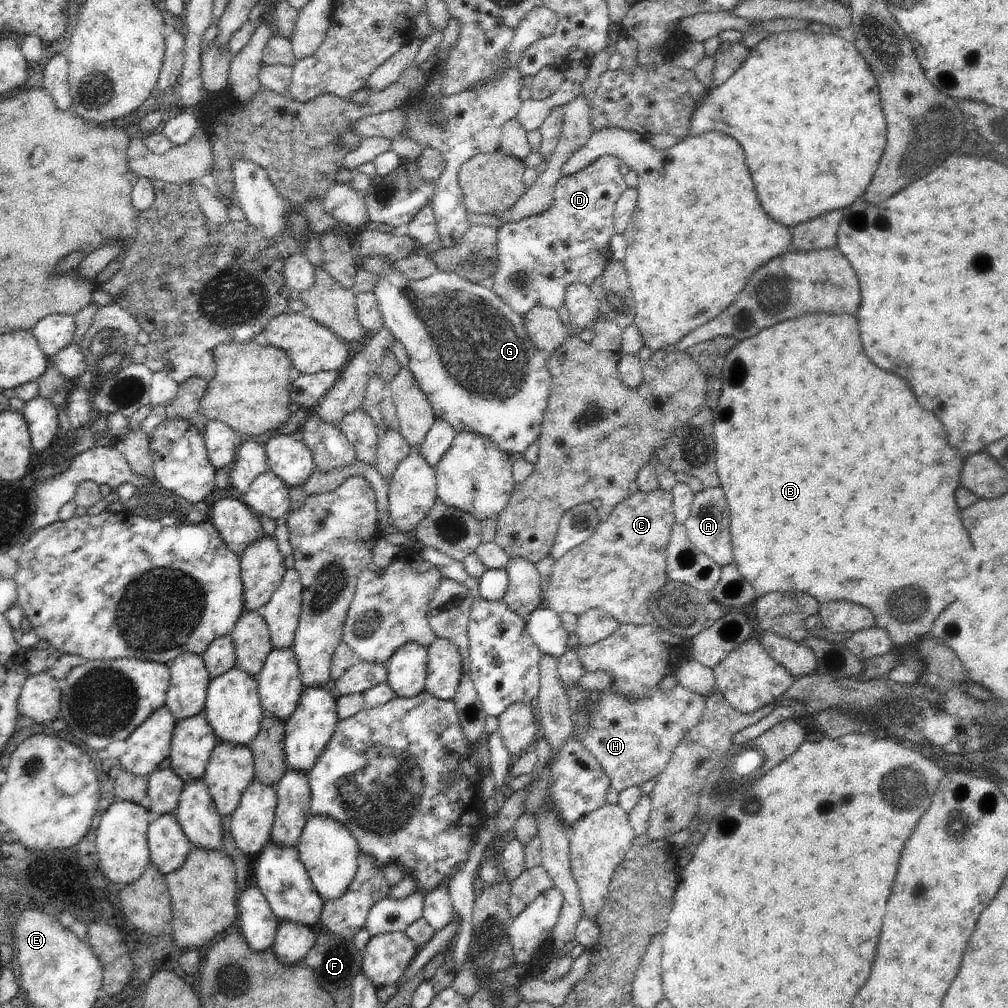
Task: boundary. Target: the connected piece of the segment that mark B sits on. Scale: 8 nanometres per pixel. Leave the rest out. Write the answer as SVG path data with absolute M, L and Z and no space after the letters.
M816 312L816 314L804 314L800 318L794 318L794 320L786 320L782 324L775 324L770 326L770 328L765 328L762 332L758 332L756 336L752 338L747 338L741 340L732 350L730 354L726 357L724 361L724 366L722 367L722 380L723 387L721 394L719 395L720 400L718 400L718 406L714 410L714 430L713 436L716 440L716 452L718 452L718 462L716 462L717 477L720 476L720 484L722 488L726 490L725 497L729 508L729 531L731 534L731 545L734 557L734 562L736 563L738 572L742 575L744 580L747 580L756 590L758 596L763 596L768 593L780 591L780 592L800 592L809 594L813 596L819 603L826 601L846 601L852 604L857 604L868 608L870 612L874 615L875 626L882 628L890 635L892 639L893 649L898 650L898 664L894 666L893 670L890 670L888 678L893 680L898 684L914 684L916 682L922 681L922 676L924 674L924 662L916 650L916 644L922 640L922 636L926 636L934 624L934 620L940 616L940 612L944 608L948 608L956 598L958 594L962 592L964 588L964 580L968 578L968 570L970 568L978 568L978 560L974 556L974 546L970 544L970 538L968 538L968 532L964 530L964 524L960 522L960 510L956 498L956 489L961 485L960 473L962 472L964 455L957 454L952 456L952 460L943 460L942 451L944 446L946 446L946 428L942 426L942 422L936 418L936 414L928 412L928 410L922 410L914 392L910 390L908 382L892 372L886 372L886 370L880 370L876 368L868 356L864 354L862 350L862 344L860 344L860 336L858 336L858 324L856 324L856 318L854 316L832 316L832 314L826 314L826 312Z

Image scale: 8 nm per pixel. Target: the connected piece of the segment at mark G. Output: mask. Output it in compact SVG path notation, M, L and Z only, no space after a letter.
M368 256L368 258L361 258L358 261L361 262L359 266L363 270L374 272L374 274L380 276L380 280L376 282L376 286L371 291L376 294L378 308L380 308L380 314L383 318L383 326L386 326L394 334L394 337L404 345L409 356L408 368L411 369L416 384L422 389L422 392L428 398L428 402L432 405L435 420L448 422L452 426L452 430L457 433L471 432L480 436L488 436L488 440L492 440L496 444L496 448L500 448L508 454L524 452L530 444L538 440L550 398L552 377L547 367L548 354L538 350L530 340L530 334L526 332L526 326L524 326L524 320L522 320L523 315L518 314L509 304L506 304L492 289L478 283L472 283L463 278L462 275L453 272L438 270L423 279L410 280L404 278L404 274L399 270L392 270L394 261L384 258L384 256Z

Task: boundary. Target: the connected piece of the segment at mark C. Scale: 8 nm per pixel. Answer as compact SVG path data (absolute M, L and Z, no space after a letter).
M664 489L650 494L638 491L616 505L610 516L600 521L596 532L554 561L549 584L544 588L544 609L574 614L590 608L604 608L620 623L656 624L652 602L666 584L668 545L675 516L672 494Z

